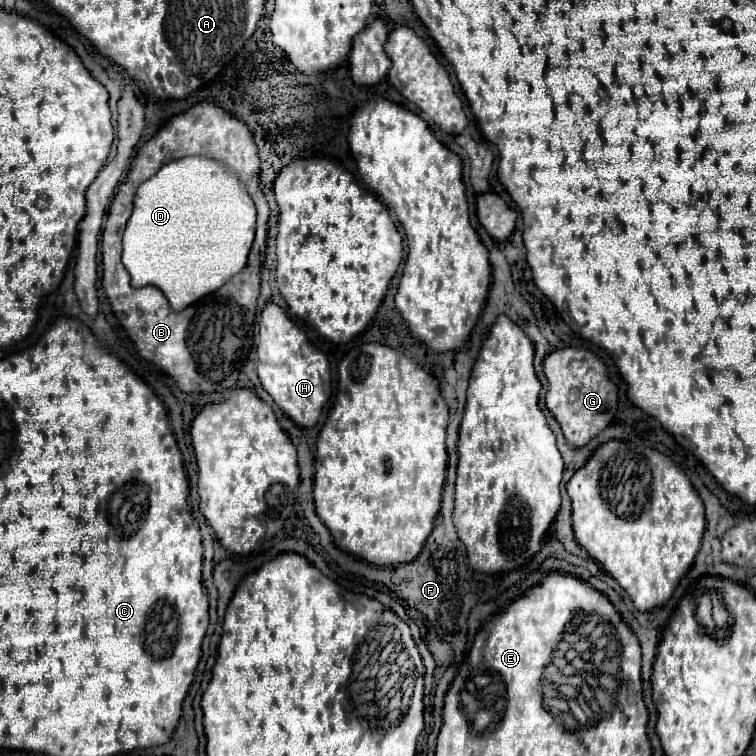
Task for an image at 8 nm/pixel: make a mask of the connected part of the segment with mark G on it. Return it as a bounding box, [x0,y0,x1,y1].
[544,348,618,448]

